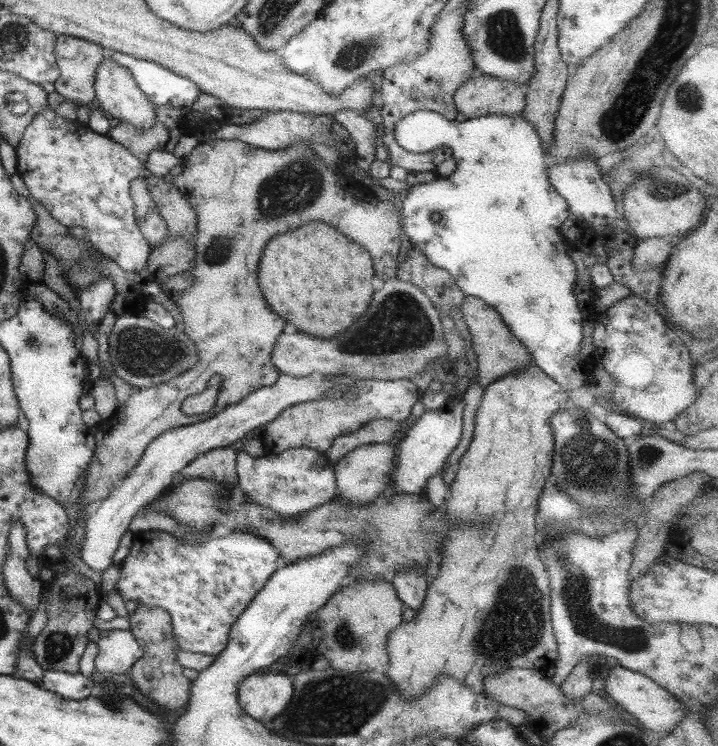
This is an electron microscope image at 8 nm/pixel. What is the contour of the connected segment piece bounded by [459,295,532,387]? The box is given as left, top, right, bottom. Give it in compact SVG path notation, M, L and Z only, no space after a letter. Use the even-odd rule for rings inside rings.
M465 295L459 307L459 313L466 324L472 352L477 362L477 378L469 379L466 387L471 385L484 387L497 379L502 379L507 374L513 374L525 366L532 365L532 358L525 346L515 338L512 332L509 332L500 314L483 300Z

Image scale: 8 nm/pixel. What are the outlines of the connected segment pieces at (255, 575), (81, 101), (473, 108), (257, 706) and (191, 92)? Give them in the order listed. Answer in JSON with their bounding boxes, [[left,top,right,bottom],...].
[[114,530,278,656],[54,35,104,106],[452,73,526,119],[237,672,294,722],[110,51,200,109]]

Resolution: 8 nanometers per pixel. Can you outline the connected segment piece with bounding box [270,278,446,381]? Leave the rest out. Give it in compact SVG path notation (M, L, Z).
M391 278L384 281L381 290L373 292L373 302L369 304L367 312L353 326L349 326L343 334L340 332L333 338L321 339L313 338L300 331L292 334L281 333L270 352L271 365L279 374L287 374L295 378L347 374L357 380L409 380L429 362L428 360L443 356L446 349L444 333L438 311L431 305L429 299L410 282Z

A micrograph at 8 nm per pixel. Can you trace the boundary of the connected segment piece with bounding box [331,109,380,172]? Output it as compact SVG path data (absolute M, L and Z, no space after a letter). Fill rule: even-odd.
M341 109L331 117L345 129L356 146L353 163L367 172L369 165L375 160L373 148L376 143L380 142L380 128L354 110Z

